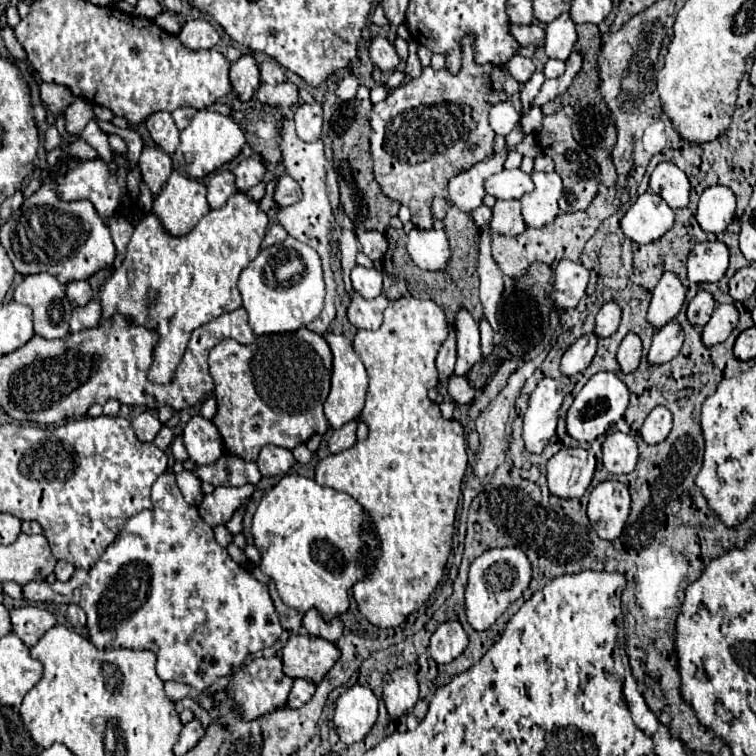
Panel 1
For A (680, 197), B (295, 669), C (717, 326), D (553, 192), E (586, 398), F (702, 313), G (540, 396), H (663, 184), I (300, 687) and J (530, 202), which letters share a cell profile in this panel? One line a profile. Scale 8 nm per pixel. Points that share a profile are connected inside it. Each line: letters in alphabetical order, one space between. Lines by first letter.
A H
B
C
D J
E
F
G
I

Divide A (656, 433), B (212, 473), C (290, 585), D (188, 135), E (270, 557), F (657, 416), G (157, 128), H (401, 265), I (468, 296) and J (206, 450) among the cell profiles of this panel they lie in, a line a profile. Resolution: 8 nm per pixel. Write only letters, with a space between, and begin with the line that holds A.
A F
B
C E
D
G
H I
J

